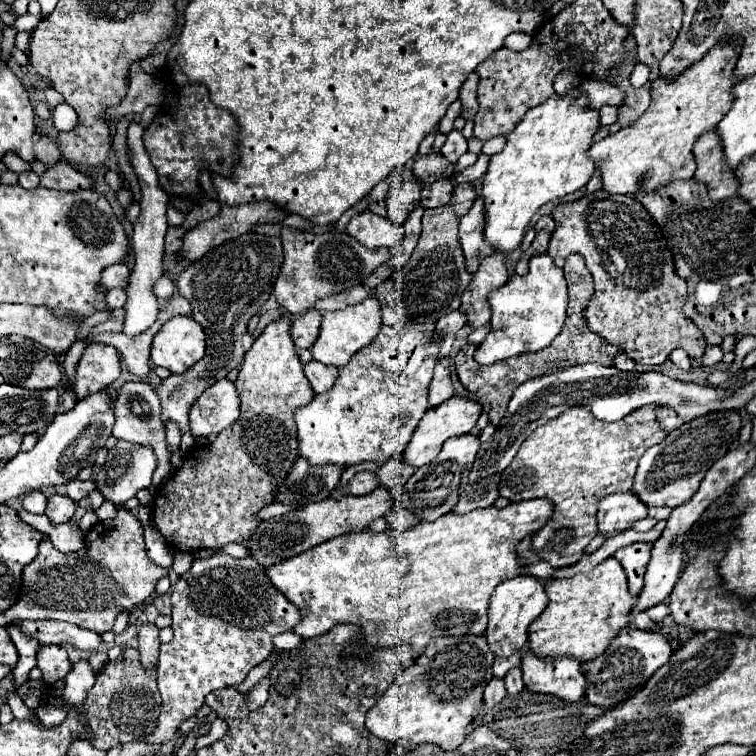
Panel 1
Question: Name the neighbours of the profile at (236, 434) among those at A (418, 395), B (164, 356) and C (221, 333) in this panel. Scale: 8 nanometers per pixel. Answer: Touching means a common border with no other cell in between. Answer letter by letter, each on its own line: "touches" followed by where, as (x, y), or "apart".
A: touches (297, 425)
B: apart
C: touches (242, 360)

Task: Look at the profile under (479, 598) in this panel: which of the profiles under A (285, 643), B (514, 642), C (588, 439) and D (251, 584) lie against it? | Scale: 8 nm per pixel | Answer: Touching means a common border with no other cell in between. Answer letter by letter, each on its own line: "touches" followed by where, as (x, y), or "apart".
A: touches (298, 634)
B: touches (492, 593)
C: touches (549, 518)
D: touches (284, 596)

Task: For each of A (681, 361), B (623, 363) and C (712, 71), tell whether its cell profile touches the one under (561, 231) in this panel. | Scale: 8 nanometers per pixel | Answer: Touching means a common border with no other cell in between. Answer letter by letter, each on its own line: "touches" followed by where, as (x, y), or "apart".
A: touches (681, 349)
B: touches (629, 356)
C: touches (617, 193)

